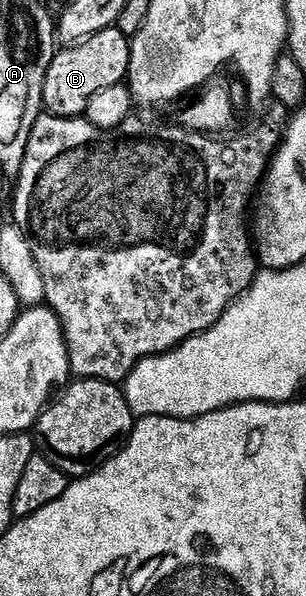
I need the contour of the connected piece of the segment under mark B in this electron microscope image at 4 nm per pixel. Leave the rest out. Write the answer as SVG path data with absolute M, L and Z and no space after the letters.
M118 26L106 27L88 39L56 50L43 82L43 111L62 119L86 116L89 101L93 101L101 89L118 87L126 80L130 56L130 38L121 33Z

